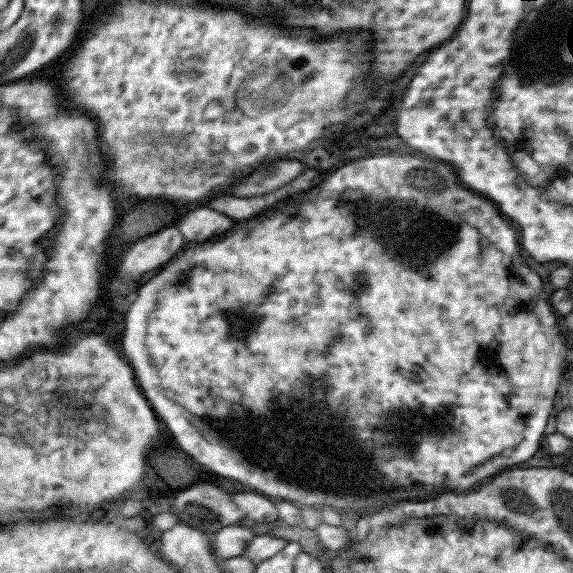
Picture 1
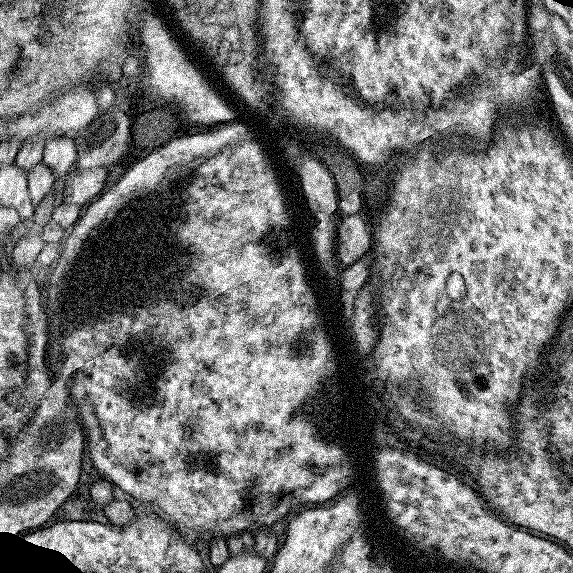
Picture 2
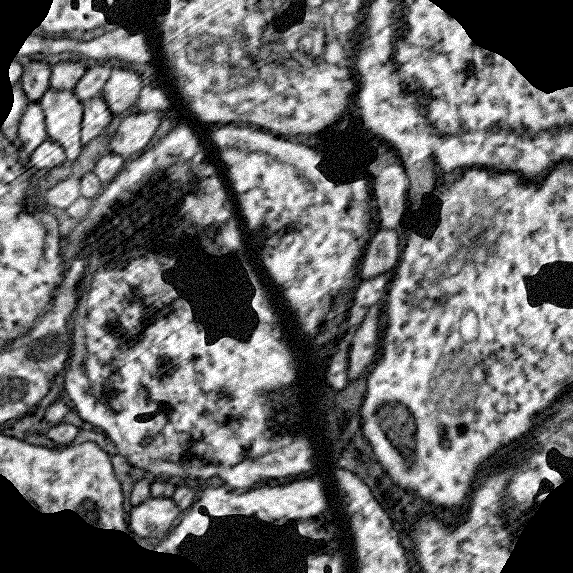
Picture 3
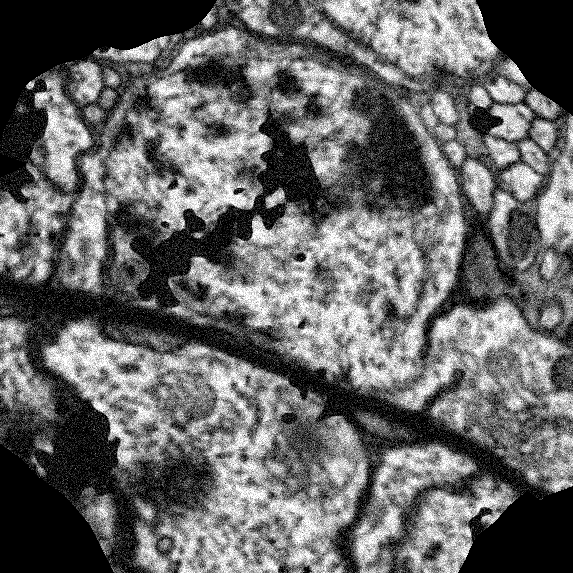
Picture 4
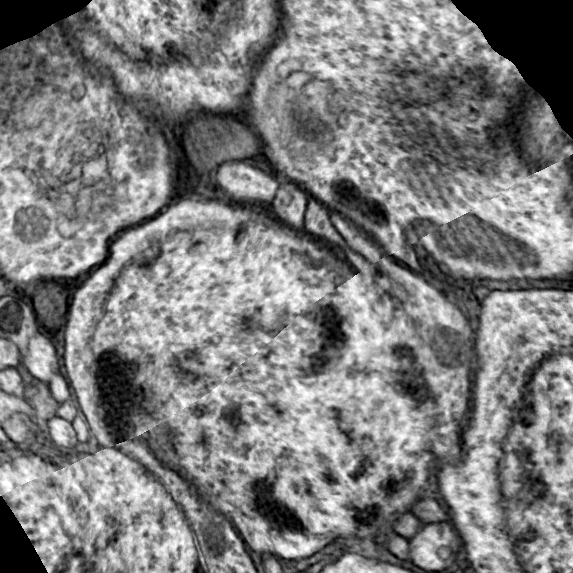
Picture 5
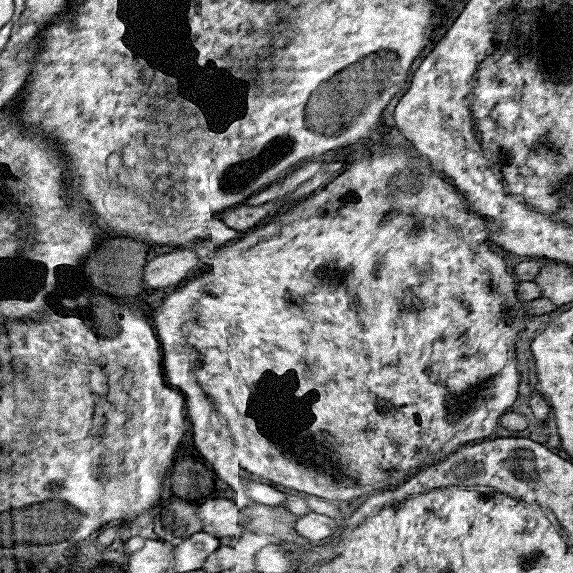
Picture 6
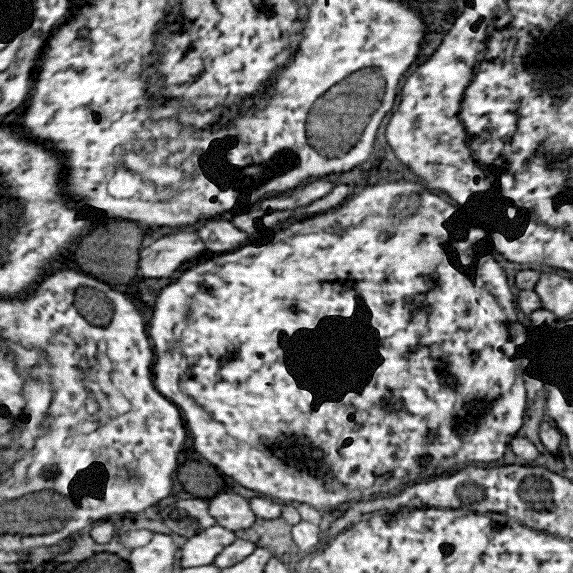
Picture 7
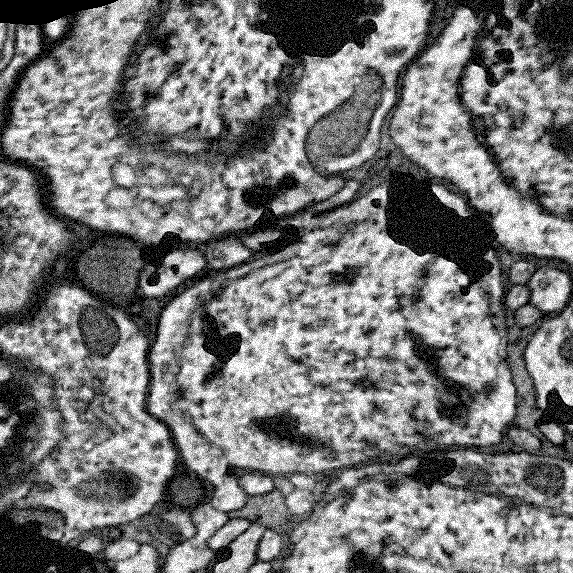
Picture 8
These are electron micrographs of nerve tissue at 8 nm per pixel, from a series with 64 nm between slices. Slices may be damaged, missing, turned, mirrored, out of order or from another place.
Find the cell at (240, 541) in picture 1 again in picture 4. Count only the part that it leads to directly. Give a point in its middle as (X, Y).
(521, 181)

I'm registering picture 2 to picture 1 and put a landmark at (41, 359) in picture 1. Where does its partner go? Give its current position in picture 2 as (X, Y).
(248, 49)

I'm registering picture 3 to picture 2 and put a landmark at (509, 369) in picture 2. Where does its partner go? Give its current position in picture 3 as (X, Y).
(494, 423)

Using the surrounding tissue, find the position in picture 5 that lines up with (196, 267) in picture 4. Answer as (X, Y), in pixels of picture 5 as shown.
(361, 321)

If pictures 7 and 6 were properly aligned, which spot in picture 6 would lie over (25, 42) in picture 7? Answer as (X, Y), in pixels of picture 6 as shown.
(15, 31)

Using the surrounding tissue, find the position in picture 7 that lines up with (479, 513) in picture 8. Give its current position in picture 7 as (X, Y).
(464, 532)

